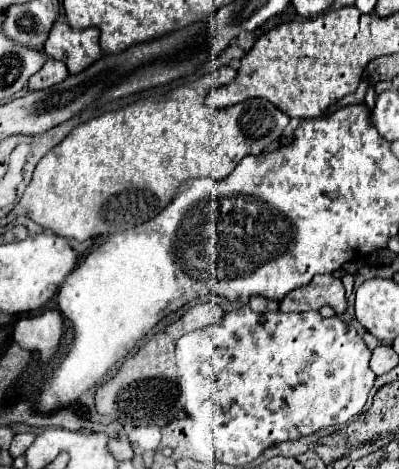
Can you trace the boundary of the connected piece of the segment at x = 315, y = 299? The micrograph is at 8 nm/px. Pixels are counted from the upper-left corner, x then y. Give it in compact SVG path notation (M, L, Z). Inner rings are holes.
M317 276L307 286L291 290L281 300L281 310L283 312L309 312L309 310L319 310L325 304L331 304L337 314L345 312L347 308L345 288L341 280L335 276ZM321 278L327 278L327 282L323 282Z

